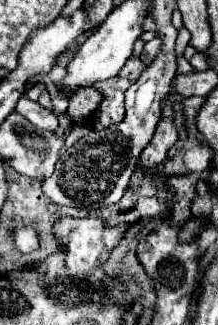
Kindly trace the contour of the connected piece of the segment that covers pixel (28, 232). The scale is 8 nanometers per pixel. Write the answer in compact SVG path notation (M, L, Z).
M22 227L16 231L16 247L22 253L28 253L32 249L38 247L38 239L36 239L36 231L32 227Z

